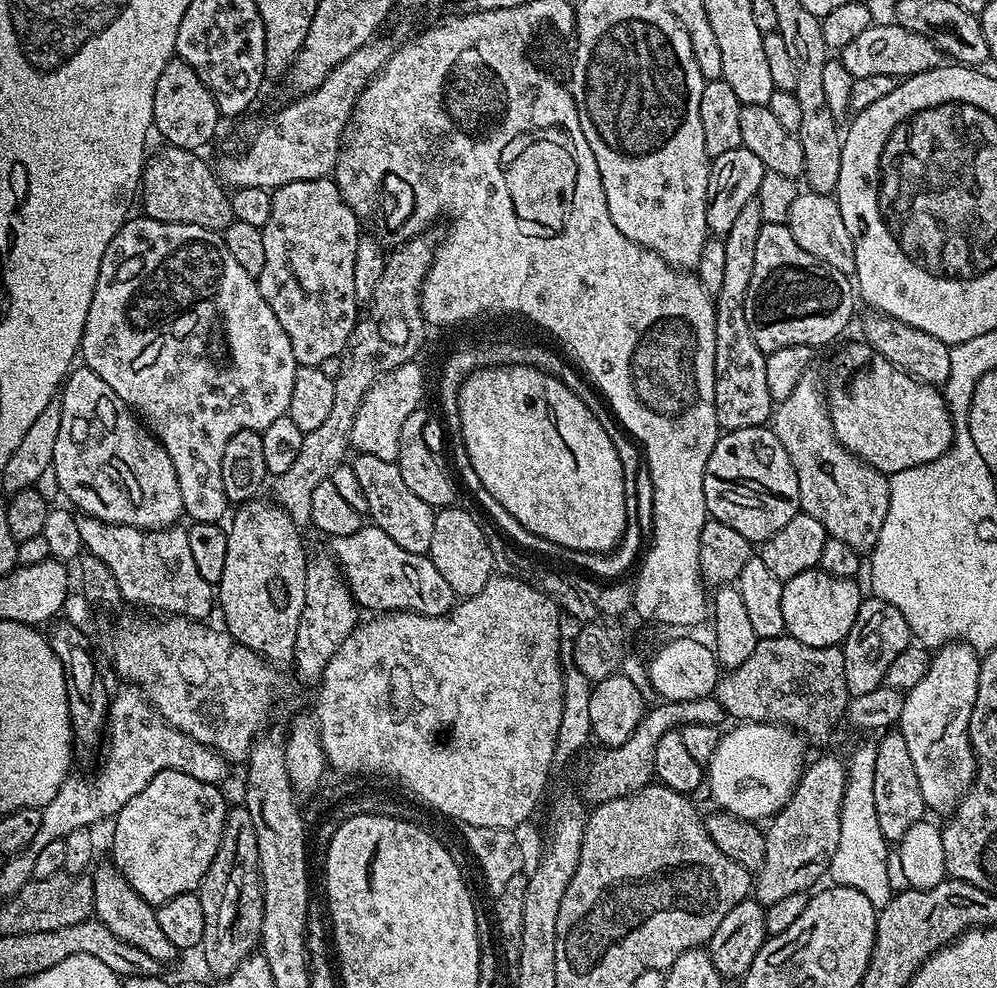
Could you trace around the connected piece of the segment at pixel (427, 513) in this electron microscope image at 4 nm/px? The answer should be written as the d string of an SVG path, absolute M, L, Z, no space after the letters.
M360 454L351 461L355 477L358 478L359 485L362 486L362 493L365 495L369 510L367 515L372 518L371 523L377 528L381 528L386 534L390 534L390 538L394 538L394 542L398 542L398 546L402 546L402 550L410 550L410 554L426 554L430 550L430 541L434 535L434 518L436 512L426 502L422 502L422 498L418 498L418 494L410 491L410 486L406 486L405 480L402 478L402 470L391 460L383 460L382 458L374 458L374 454Z

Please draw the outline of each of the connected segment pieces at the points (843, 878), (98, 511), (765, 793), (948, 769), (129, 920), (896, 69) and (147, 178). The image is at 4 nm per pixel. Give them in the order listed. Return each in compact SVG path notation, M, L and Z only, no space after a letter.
M864 744L847 761L848 781L842 798L840 810L840 829L838 830L838 850L834 850L834 858L828 863L827 875L832 876L833 885L850 886L854 890L866 894L872 905L885 908L894 895L892 888L892 872L888 869L888 848L890 841L878 827L878 810L874 807L874 758L876 745Z
M76 366L69 371L58 399L62 427L58 430L51 468L58 478L63 499L68 499L67 503L83 515L100 519L108 525L125 524L140 529L173 527L179 521L176 519L184 516L184 507L170 454L166 454L160 441L141 423L128 404L122 402L122 398L118 398L118 394L114 394L114 390L110 390L110 386L106 386L106 382L87 366Z
M737 723L736 728L725 731L718 742L718 750L714 750L714 758L706 765L706 788L712 791L712 800L717 809L729 812L743 820L753 822L767 821L783 810L792 796L796 784L800 780L800 773L806 767L804 760L804 744L806 740L799 731L783 724L750 724Z
M963 642L935 649L926 674L918 686L907 689L898 730L906 738L918 786L922 786L925 809L943 814L955 812L956 805L976 780L976 755L968 737L970 714L978 694L981 657Z
M105 862L97 863L94 871L91 873L92 889L94 890L94 902L92 911L95 919L100 920L122 942L130 942L130 946L138 946L142 954L150 954L161 966L168 966L175 956L178 956L178 949L166 934L162 934L162 926L158 926L156 917L156 908L147 904L146 901L126 882L126 878L118 871L115 864Z
M874 22L854 42L839 49L838 64L845 68L854 78L871 78L873 74L890 74L897 78L907 78L922 74L926 70L941 67L942 53L936 43L914 30L906 30L901 24Z
M164 146L157 156L149 155L144 165L144 174L140 177L139 195L144 196L143 215L149 220L166 222L167 224L189 224L202 226L212 232L223 233L232 225L232 201L219 175L203 160L200 152L191 152L181 148Z

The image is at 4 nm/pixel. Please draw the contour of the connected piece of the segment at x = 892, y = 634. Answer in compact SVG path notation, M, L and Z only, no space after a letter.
M868 598L861 603L858 618L843 642L844 665L846 666L846 686L849 697L870 694L870 690L881 687L886 678L886 670L902 650L906 650L914 637L902 610L890 606L890 602Z

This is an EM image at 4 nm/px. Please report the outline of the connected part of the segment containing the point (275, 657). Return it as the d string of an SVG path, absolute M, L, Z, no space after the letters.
M264 499L250 500L235 509L236 517L232 520L232 528L227 529L226 563L214 593L218 601L218 612L220 610L224 615L223 627L239 644L254 650L273 665L291 665L296 655L298 622L302 622L302 606L306 602L306 570L310 555L304 549L304 540L300 537L295 522L288 517L291 515L271 499Z

